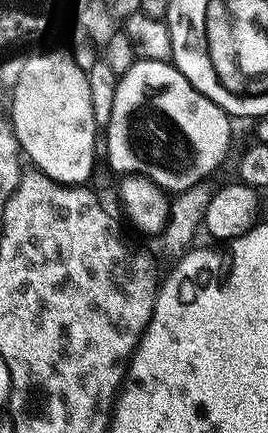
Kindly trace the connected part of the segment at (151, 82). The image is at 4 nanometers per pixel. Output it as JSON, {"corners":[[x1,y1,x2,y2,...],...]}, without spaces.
{"corners":[[149,60,135,61,133,66,126,69,125,74,117,79,118,87,114,90,114,99,110,102,110,123,104,126,104,138,106,134,106,158,110,161,112,169,118,176,127,174,142,174,148,180,152,180,160,189,167,192,177,192,192,188,198,182,206,182,209,174,214,174,222,166,222,161,226,158,226,153,230,150,230,123,232,118,213,103,208,96,202,95,188,82,177,68,170,62,152,62]]}

